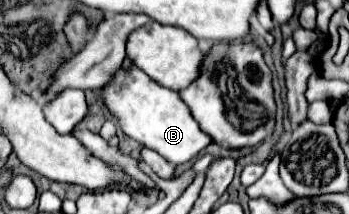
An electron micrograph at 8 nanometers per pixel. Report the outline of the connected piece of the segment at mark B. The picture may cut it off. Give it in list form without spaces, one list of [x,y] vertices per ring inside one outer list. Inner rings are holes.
[[[131,67],[129,71],[121,69],[113,83],[107,85],[101,93],[107,109],[117,117],[121,129],[145,147],[163,155],[171,165],[181,165],[195,159],[199,151],[213,143],[207,133],[201,133],[197,121],[193,121],[193,115],[181,101],[179,93],[161,87],[137,67]]]

